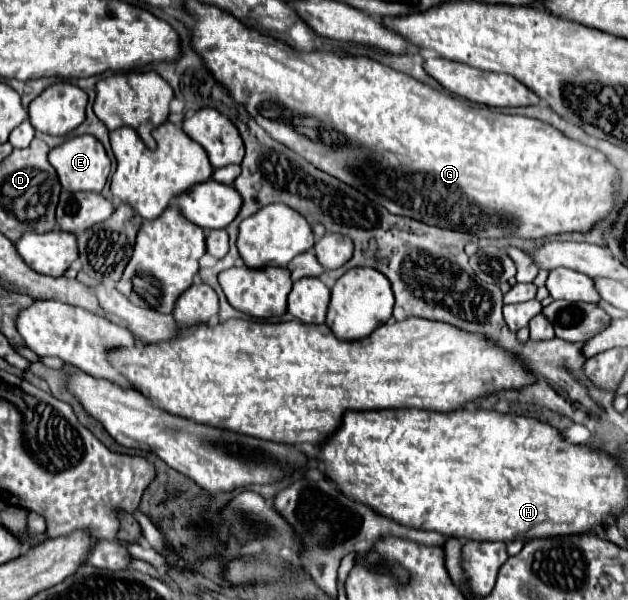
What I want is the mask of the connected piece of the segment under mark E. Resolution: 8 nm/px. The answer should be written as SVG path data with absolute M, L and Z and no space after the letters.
M78 135L78 137L64 141L62 145L50 149L48 159L58 173L60 185L66 191L96 191L96 193L100 193L110 175L110 159L104 151L104 145L94 135Z

